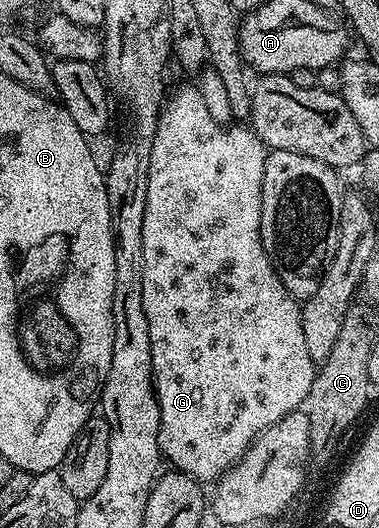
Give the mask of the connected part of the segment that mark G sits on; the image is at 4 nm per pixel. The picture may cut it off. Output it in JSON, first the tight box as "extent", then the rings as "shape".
{"extent":[142,84,316,484],"shape":[[[190,84],[190,86],[186,86],[186,87],[184,87],[184,88],[183,88],[183,90],[178,90],[178,91],[176,91],[176,92],[175,92],[175,94],[174,94],[174,95],[172,95],[172,96],[171,96],[171,98],[170,98],[170,95],[169,95],[169,97],[167,97],[167,98],[166,98],[166,99],[165,99],[165,102],[164,102],[164,105],[163,105],[163,106],[162,106],[162,107],[161,107],[161,113],[160,113],[160,114],[159,114],[159,116],[158,116],[158,126],[157,126],[157,127],[156,127],[156,128],[155,128],[155,134],[154,134],[154,138],[153,138],[153,142],[152,142],[152,144],[151,144],[151,146],[150,146],[150,167],[149,167],[149,168],[148,168],[148,204],[144,204],[144,228],[143,228],[143,229],[142,229],[142,243],[143,243],[143,244],[144,244],[144,280],[143,280],[143,281],[142,281],[142,283],[143,283],[143,284],[144,284],[144,316],[148,316],[148,340],[152,340],[152,372],[153,372],[153,373],[154,373],[154,395],[156,395],[156,396],[157,396],[157,398],[158,398],[158,407],[159,407],[159,408],[160,408],[160,428],[159,428],[159,429],[158,429],[158,448],[159,448],[159,451],[160,451],[160,453],[161,453],[161,455],[162,455],[162,457],[163,457],[163,459],[165,459],[165,461],[166,461],[166,462],[167,462],[167,463],[169,463],[169,462],[171,462],[171,464],[172,464],[172,465],[174,465],[174,466],[171,466],[171,467],[173,467],[173,469],[174,469],[174,470],[175,470],[175,471],[177,471],[177,473],[179,473],[179,474],[187,474],[187,475],[188,475],[188,476],[192,476],[192,477],[193,477],[193,478],[195,478],[195,480],[196,480],[196,481],[198,481],[198,482],[200,482],[200,483],[203,483],[203,484],[214,484],[214,483],[217,483],[217,481],[218,481],[218,479],[219,479],[219,478],[221,478],[221,477],[222,477],[222,475],[223,475],[223,474],[226,474],[226,473],[227,473],[227,472],[229,472],[229,470],[230,470],[230,469],[231,469],[231,468],[232,468],[232,467],[234,467],[234,465],[236,465],[236,464],[237,464],[237,462],[238,462],[238,461],[239,461],[239,460],[241,460],[241,458],[242,458],[242,457],[244,457],[244,456],[245,456],[245,454],[246,454],[246,450],[247,450],[247,449],[248,449],[248,447],[250,447],[250,445],[252,445],[252,443],[253,443],[253,442],[254,442],[254,441],[255,441],[255,440],[256,440],[256,439],[257,439],[257,438],[259,438],[259,436],[261,436],[261,434],[263,434],[263,432],[265,432],[265,430],[267,430],[267,428],[269,428],[269,427],[270,427],[270,426],[271,426],[271,425],[272,425],[272,424],[276,424],[276,423],[277,423],[277,422],[279,422],[279,421],[280,421],[280,420],[281,420],[281,419],[282,419],[282,418],[283,418],[283,417],[284,417],[284,416],[288,416],[288,415],[289,415],[289,414],[291,414],[291,412],[293,412],[293,410],[296,410],[296,409],[299,409],[299,407],[301,407],[301,406],[302,406],[302,405],[303,405],[303,403],[305,403],[305,400],[306,400],[306,397],[307,397],[307,396],[308,396],[308,392],[309,392],[309,389],[310,389],[310,388],[312,388],[312,382],[313,382],[313,380],[314,380],[314,375],[315,375],[315,373],[316,373],[316,363],[315,363],[315,362],[314,362],[314,361],[313,361],[313,360],[312,360],[312,356],[308,356],[308,347],[307,347],[307,346],[306,346],[306,343],[305,343],[305,341],[304,341],[304,324],[303,324],[303,323],[302,323],[302,308],[301,308],[301,305],[300,305],[300,302],[299,302],[299,299],[297,299],[297,298],[295,298],[295,297],[294,297],[294,295],[293,295],[293,294],[290,294],[290,293],[289,293],[289,292],[288,292],[288,288],[284,288],[284,284],[283,284],[283,283],[282,283],[282,281],[281,281],[281,280],[280,280],[280,276],[279,276],[279,275],[278,275],[278,273],[276,273],[276,271],[274,271],[274,269],[273,269],[273,268],[272,268],[272,264],[271,264],[271,263],[270,263],[270,257],[269,257],[269,256],[267,256],[267,255],[266,255],[266,253],[265,253],[265,252],[264,252],[264,244],[263,244],[263,243],[262,243],[262,237],[261,237],[261,236],[260,236],[260,208],[261,208],[261,207],[262,207],[262,185],[263,185],[263,184],[264,184],[264,164],[265,164],[265,163],[266,163],[266,155],[267,155],[267,153],[268,153],[268,148],[267,148],[267,147],[266,147],[266,145],[264,145],[264,144],[263,144],[263,142],[262,142],[262,141],[261,141],[261,140],[259,140],[259,139],[258,139],[258,133],[256,133],[256,132],[255,132],[255,130],[253,130],[253,128],[251,128],[251,127],[250,127],[250,126],[249,126],[249,125],[246,125],[246,124],[230,124],[230,125],[227,125],[227,126],[225,126],[225,125],[223,125],[223,123],[220,123],[220,122],[217,122],[217,121],[216,121],[216,120],[212,120],[212,115],[210,115],[210,114],[209,114],[209,113],[208,113],[208,107],[207,107],[207,106],[205,106],[205,105],[204,105],[204,100],[203,100],[203,98],[202,98],[202,97],[200,97],[200,92],[199,92],[199,91],[198,91],[198,87],[197,87],[197,85],[194,85],[194,84]]]}

